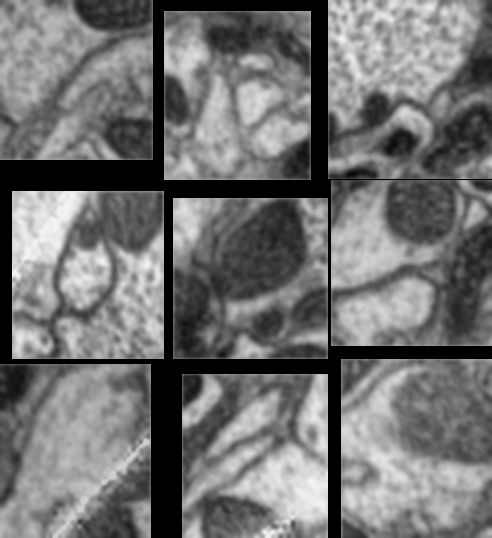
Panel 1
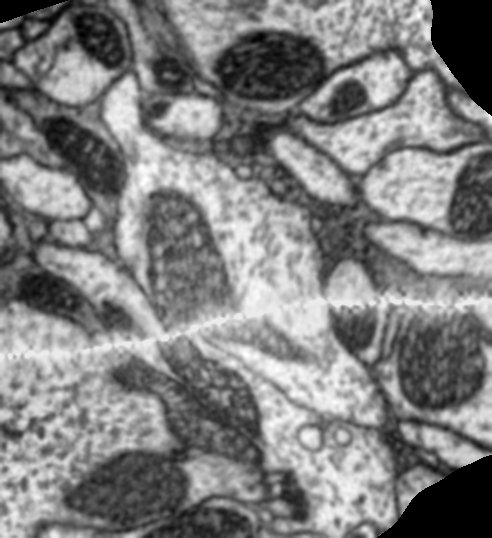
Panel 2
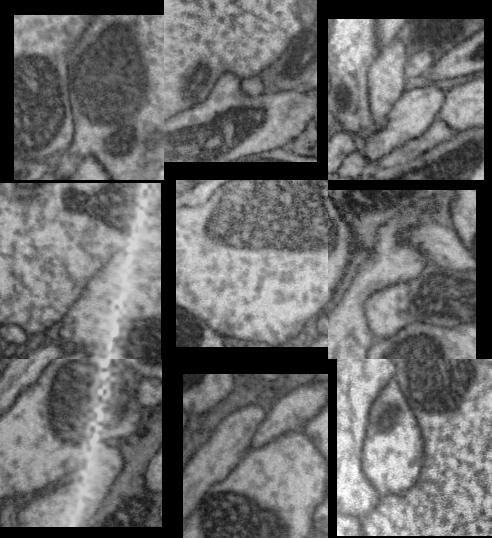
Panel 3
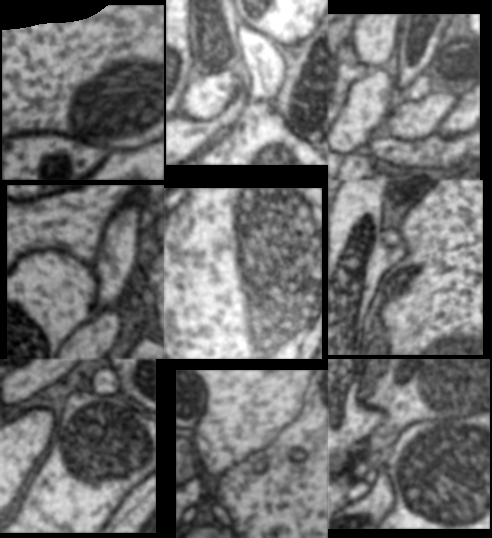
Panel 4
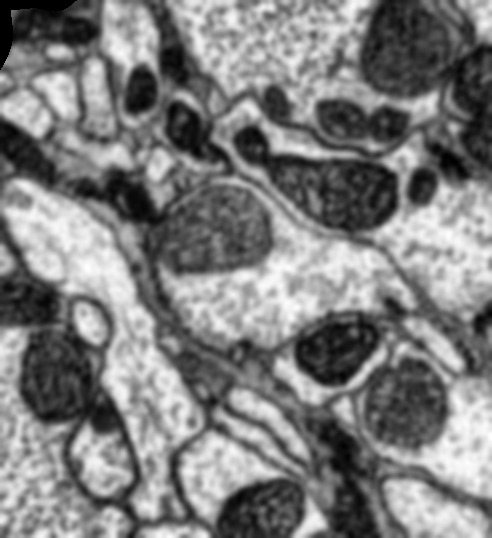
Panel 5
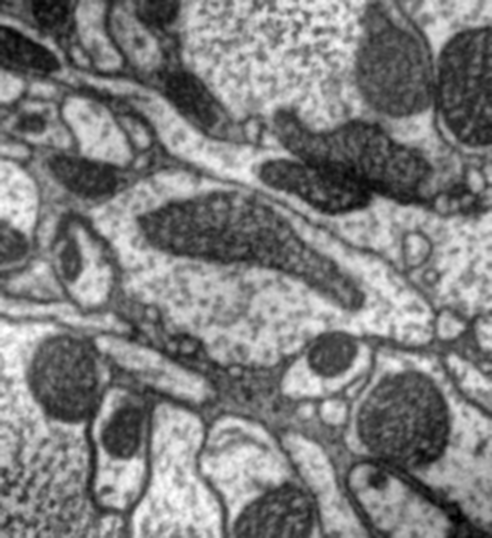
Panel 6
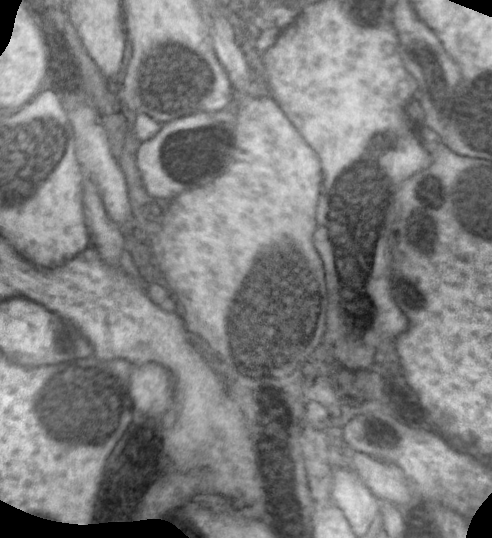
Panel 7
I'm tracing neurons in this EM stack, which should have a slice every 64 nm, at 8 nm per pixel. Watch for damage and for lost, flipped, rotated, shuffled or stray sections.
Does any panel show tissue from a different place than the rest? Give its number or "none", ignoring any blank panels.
none

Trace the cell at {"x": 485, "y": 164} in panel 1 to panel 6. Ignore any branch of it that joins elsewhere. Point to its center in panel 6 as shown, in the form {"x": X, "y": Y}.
{"x": 140, "y": 138}

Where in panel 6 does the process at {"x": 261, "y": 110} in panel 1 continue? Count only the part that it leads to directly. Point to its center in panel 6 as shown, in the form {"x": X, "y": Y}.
{"x": 98, "y": 138}

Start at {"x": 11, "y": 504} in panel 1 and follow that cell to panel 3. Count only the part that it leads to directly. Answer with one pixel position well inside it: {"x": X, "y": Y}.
{"x": 362, "y": 359}

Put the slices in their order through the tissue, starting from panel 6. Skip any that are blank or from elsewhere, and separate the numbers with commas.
6, 2, 4, 3, 7, 5, 1

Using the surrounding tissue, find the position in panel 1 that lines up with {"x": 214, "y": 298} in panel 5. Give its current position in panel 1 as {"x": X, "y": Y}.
{"x": 450, "y": 491}

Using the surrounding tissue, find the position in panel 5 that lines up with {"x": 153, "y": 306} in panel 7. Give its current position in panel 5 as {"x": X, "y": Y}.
{"x": 155, "y": 346}

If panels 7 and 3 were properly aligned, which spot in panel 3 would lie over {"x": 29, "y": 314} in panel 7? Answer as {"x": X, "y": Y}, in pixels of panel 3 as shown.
{"x": 379, "y": 456}

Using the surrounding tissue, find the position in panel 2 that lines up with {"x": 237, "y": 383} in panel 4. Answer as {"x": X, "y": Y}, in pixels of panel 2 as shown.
{"x": 307, "y": 341}

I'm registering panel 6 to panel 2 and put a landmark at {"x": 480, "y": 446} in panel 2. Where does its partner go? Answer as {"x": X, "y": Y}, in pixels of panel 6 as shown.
{"x": 488, "y": 417}

